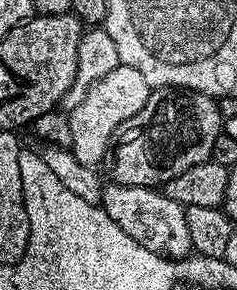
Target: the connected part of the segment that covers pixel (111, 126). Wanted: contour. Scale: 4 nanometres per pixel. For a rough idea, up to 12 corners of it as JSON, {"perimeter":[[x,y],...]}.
{"perimeter":[[120,64],[68,110],[69,148],[100,166],[151,86]]}

